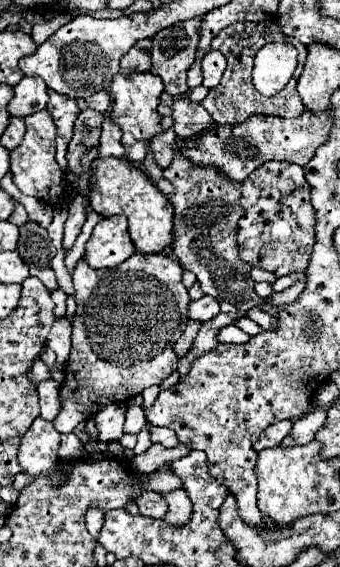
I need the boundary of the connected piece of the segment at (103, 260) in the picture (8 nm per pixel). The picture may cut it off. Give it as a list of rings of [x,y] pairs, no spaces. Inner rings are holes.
[[[114,215],[100,219],[94,227],[94,233],[86,243],[84,261],[94,269],[118,267],[134,251],[136,249],[128,233],[128,219],[124,215]]]

